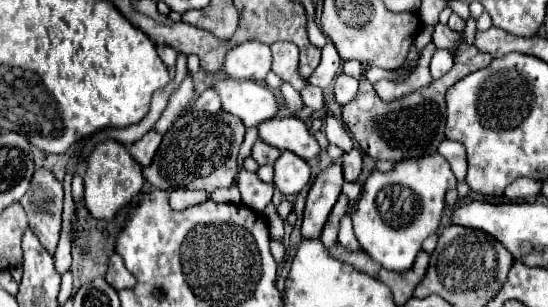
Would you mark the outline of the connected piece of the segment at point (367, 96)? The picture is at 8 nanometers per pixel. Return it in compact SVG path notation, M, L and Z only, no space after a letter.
M460 44L456 48L456 66L448 74L444 74L440 80L434 80L432 84L420 88L418 92L412 92L396 102L396 114L390 114L390 102L382 102L372 84L366 78L360 78L360 90L352 102L348 102L342 108L342 120L360 144L360 148L370 154L372 158L384 158L390 162L402 160L402 158L418 158L424 154L436 152L438 144L446 138L444 136L444 124L446 124L446 110L444 110L444 94L446 90L468 76L470 72L482 70L492 62L492 56L488 52L480 52L476 46Z

